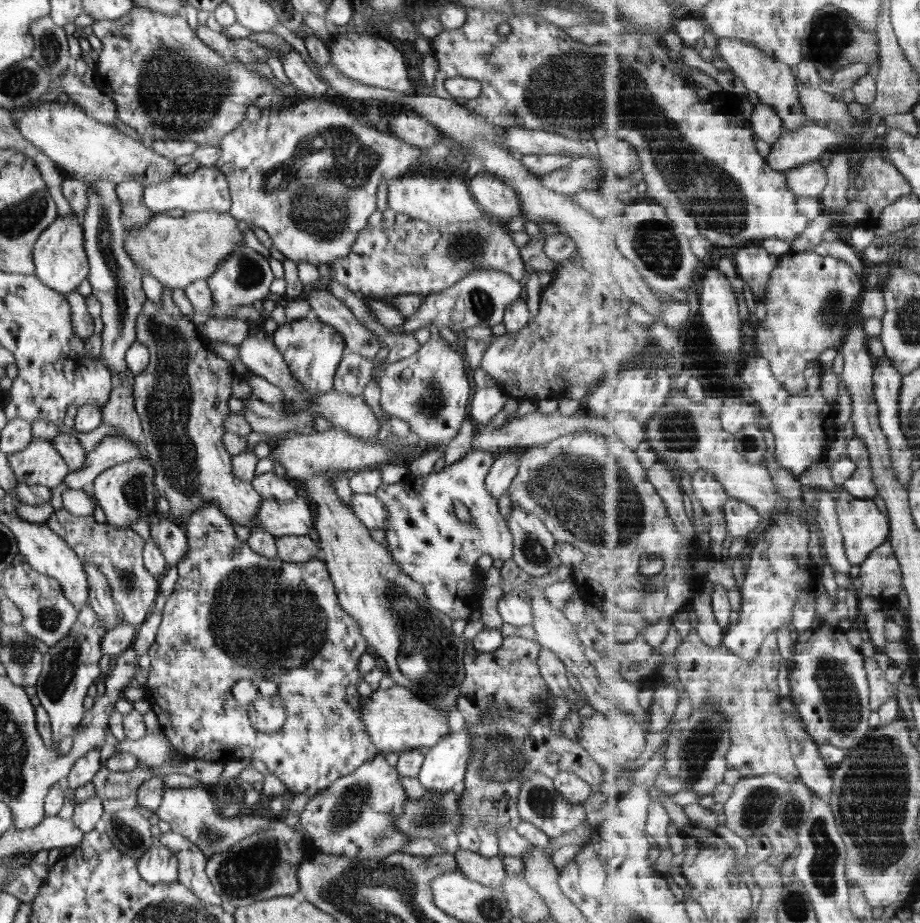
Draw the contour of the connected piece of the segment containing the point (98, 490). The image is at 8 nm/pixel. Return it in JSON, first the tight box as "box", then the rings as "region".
{"box":[91,457,158,529],"region":[[[140,457],[129,460],[128,462],[118,463],[103,470],[95,479],[91,486],[101,508],[106,515],[106,522],[119,529],[128,529],[132,523],[137,520],[149,517],[155,514],[158,492],[154,484],[155,470],[148,458]]]}

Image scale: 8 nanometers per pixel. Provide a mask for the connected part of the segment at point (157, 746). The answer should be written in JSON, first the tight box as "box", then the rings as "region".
{"box":[115,733,179,768],"region":[[[147,733],[138,741],[118,740],[115,753],[131,753],[136,756],[136,760],[146,763],[148,768],[159,767],[162,764],[178,766],[179,764],[172,760],[170,744],[162,733],[159,735]]]}

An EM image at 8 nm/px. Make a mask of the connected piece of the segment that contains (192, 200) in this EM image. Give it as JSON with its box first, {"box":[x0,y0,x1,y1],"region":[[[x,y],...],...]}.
{"box":[142,164,231,214],"region":[[[207,164],[200,166],[192,174],[176,174],[170,181],[159,184],[146,185],[142,194],[142,203],[154,214],[166,213],[169,209],[182,209],[185,212],[214,211],[216,213],[229,213],[231,208],[231,195],[226,176]]]}

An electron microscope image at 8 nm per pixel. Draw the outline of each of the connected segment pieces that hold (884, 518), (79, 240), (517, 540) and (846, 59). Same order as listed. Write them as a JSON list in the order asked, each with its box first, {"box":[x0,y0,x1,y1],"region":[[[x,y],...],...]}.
[{"box":[837,489,893,565],"region":[[[840,489],[841,495],[837,498],[840,511],[840,520],[843,526],[847,549],[855,565],[863,565],[872,552],[883,546],[884,543],[891,542],[893,531],[890,514],[884,514],[874,499],[862,499],[850,492]]]},{"box":[33,214,89,294],"region":[[[76,214],[57,217],[49,224],[33,246],[35,276],[48,286],[62,294],[76,291],[77,287],[89,276],[89,263],[85,251],[82,218]]]},{"box":[506,506,563,578],"region":[[[511,506],[510,518],[506,521],[513,536],[513,559],[516,564],[527,572],[530,578],[540,578],[556,570],[563,562],[556,554],[556,540],[546,525],[532,512],[526,512],[519,506]]]},{"box":[803,5,883,81],"region":[[[836,5],[828,6],[817,14],[809,35],[803,40],[805,58],[816,62],[823,77],[828,81],[832,81],[835,73],[842,67],[852,63],[867,62],[880,66],[883,57],[881,50],[878,29],[874,32],[867,31],[856,17],[850,14],[845,15]]]}]

